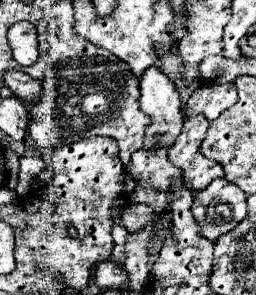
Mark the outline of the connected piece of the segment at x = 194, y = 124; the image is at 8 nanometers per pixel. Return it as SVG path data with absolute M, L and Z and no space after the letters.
M190 116L184 120L184 128L174 140L174 146L168 148L168 158L184 172L184 182L194 194L206 188L214 178L224 176L224 170L218 162L200 154L200 144L206 136L206 130L208 120L204 116Z

